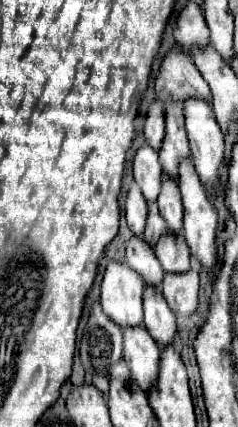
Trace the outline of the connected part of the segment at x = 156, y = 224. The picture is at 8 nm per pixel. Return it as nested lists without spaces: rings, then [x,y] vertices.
[[[156,201],[148,203],[148,219],[146,219],[146,229],[142,233],[142,237],[146,239],[146,243],[156,245],[158,237],[166,231],[166,221],[162,221],[162,215],[158,213],[158,205]]]

